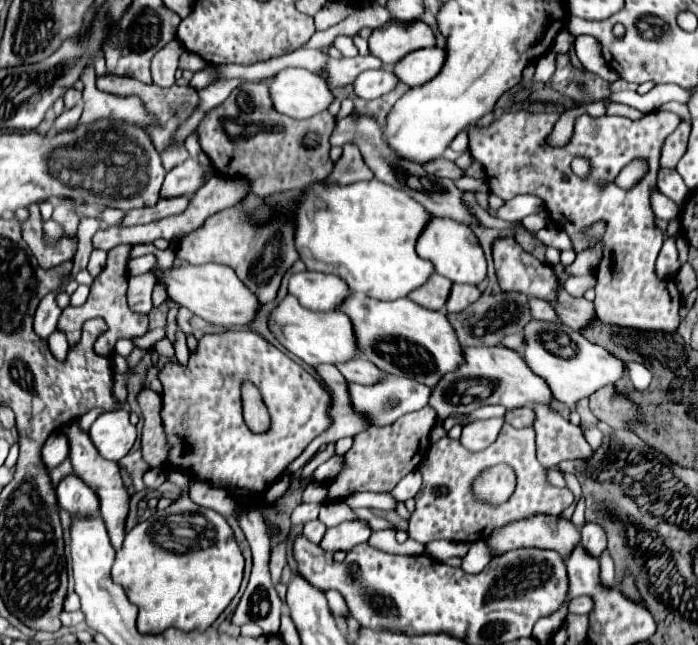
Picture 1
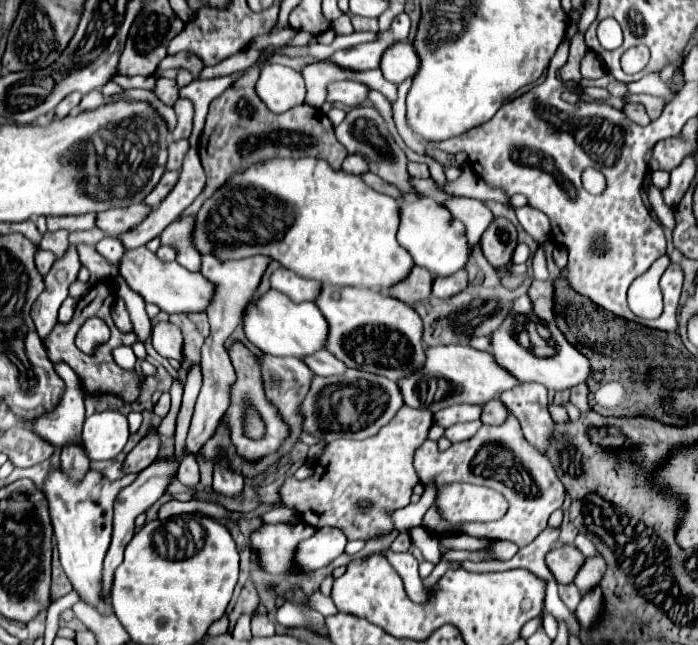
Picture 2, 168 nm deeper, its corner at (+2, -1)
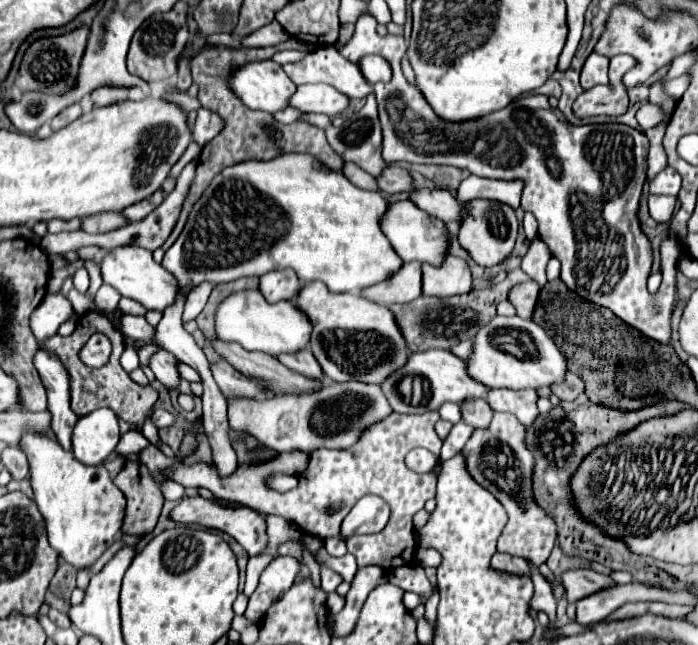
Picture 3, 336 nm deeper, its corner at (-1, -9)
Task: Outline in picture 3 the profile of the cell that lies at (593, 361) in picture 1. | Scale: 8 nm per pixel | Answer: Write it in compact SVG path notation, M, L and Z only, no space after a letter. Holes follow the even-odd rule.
M494 316L494 320L490 320L490 324L482 326L478 330L478 336L474 336L474 346L472 346L472 354L466 360L466 366L472 376L472 380L478 380L480 384L484 384L486 388L512 388L512 390L520 390L520 388L538 388L538 386L550 386L554 382L562 382L564 374L566 374L566 360L560 354L560 350L556 348L556 344L552 342L550 336L546 336L546 332L534 324L532 320L522 320L518 316L506 318L506 316ZM500 328L512 328L518 332L526 332L532 338L534 344L534 354L528 358L516 358L500 348L496 348L494 344L494 336L500 332Z

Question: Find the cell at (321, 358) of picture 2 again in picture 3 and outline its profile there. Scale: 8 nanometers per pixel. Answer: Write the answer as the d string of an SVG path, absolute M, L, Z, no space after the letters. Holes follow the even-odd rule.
M304 348L302 352L294 352L294 354L282 354L282 356L278 356L278 360L294 372L302 372L304 376L314 378L314 380L324 380L324 374L322 374L314 354L308 348Z

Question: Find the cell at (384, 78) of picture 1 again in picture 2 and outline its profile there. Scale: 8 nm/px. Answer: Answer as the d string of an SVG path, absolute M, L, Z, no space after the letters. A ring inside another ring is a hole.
M345 80L345 82L335 82L329 86L329 96L327 102L341 102L345 106L361 106L369 98L369 88L361 82Z

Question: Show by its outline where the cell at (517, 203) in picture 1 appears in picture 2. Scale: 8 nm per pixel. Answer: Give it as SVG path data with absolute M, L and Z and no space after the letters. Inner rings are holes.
M453 198L445 202L445 206L451 210L451 214L461 220L467 226L467 238L473 248L473 244L481 238L481 234L487 230L487 224L495 220L493 212L479 200L471 198Z

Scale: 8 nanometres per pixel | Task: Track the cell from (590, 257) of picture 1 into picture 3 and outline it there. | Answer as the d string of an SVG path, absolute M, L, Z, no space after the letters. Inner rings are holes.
M536 238L532 244L530 244L530 250L528 254L522 258L520 262L520 268L532 278L536 280L540 286L544 286L548 280L546 280L546 262L550 260L550 250L546 248L546 244L542 244L540 238Z

